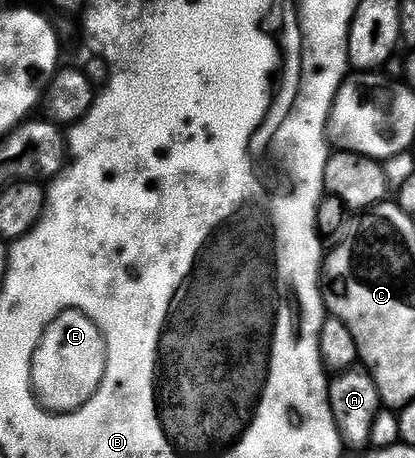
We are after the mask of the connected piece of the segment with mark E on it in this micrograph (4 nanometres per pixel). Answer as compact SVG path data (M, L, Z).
M77 305L57 309L49 317L49 325L45 325L45 333L41 333L41 353L33 353L33 397L41 397L41 401L53 397L49 413L77 413L77 409L85 409L105 386L109 361L101 357L101 349L105 349L105 333L85 309L77 309Z

